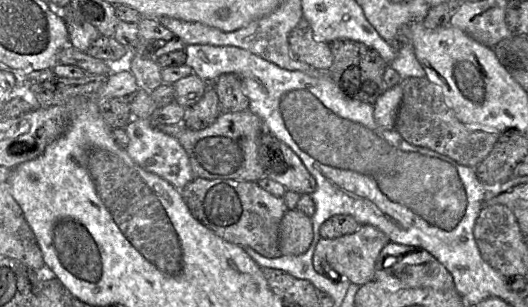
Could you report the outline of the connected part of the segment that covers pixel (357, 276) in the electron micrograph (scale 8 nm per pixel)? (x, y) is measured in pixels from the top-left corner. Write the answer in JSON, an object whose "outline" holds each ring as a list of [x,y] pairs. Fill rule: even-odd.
{"outline":[[[362,225],[356,232],[334,239],[320,238],[313,254],[314,270],[328,278],[337,277],[326,271],[325,264],[329,264],[330,271],[336,271],[340,276],[346,277],[350,283],[364,285],[374,281],[376,260],[381,250],[389,243],[389,238],[378,228],[371,225]]]}

